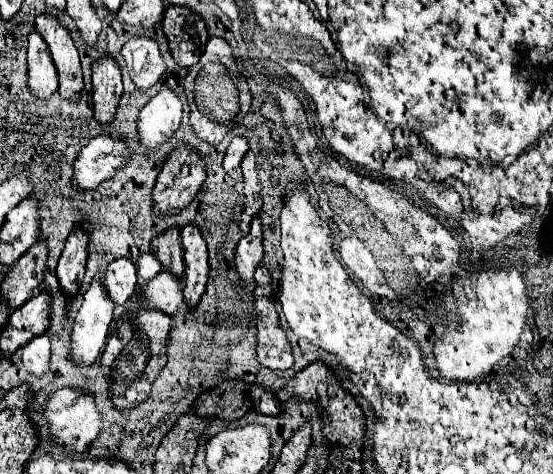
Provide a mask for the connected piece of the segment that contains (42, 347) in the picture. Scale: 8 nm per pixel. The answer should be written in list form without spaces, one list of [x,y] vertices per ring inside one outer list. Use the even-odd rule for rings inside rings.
[[[39,335],[39,339],[31,339],[31,343],[27,343],[21,351],[23,351],[23,365],[31,375],[41,377],[49,371],[49,337],[47,335]]]

